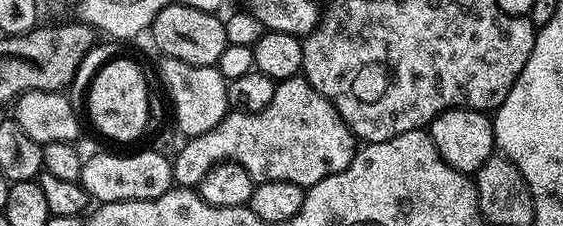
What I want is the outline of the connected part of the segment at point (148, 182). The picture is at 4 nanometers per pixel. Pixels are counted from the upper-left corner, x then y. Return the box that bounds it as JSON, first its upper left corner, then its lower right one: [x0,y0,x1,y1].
[81,150,174,202]

